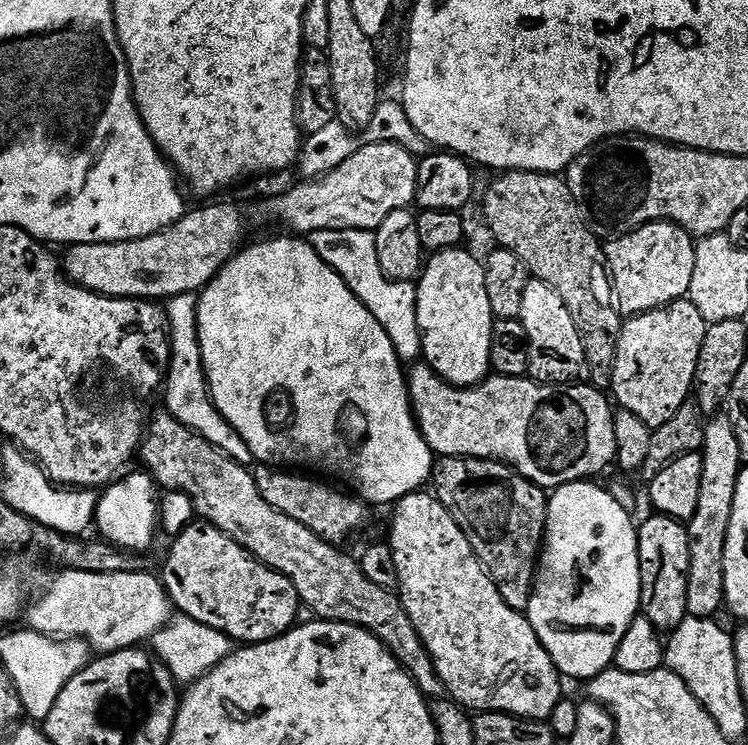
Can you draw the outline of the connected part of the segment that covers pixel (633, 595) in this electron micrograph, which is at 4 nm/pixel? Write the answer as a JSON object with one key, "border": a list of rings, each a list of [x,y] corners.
{"border":[[[596,482],[564,484],[548,496],[548,521],[544,524],[542,551],[526,609],[530,626],[550,654],[557,672],[561,677],[573,676],[581,682],[593,680],[615,661],[626,630],[640,612],[638,528],[635,523],[632,525],[633,513],[623,508],[615,495],[592,483]]]}

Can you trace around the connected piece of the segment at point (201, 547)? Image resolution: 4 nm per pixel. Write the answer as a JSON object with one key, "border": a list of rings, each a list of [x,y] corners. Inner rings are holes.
{"border":[[[193,522],[187,524],[182,531],[175,536],[171,541],[172,549],[168,552],[168,557],[164,560],[164,576],[162,575],[162,583],[165,592],[168,594],[168,599],[173,605],[176,604],[183,615],[194,618],[198,622],[202,622],[206,626],[210,626],[214,630],[218,630],[222,634],[226,634],[233,642],[239,642],[241,645],[247,646],[250,644],[260,644],[263,640],[273,640],[275,636],[280,636],[283,632],[288,631],[293,627],[296,616],[296,608],[301,607],[300,595],[294,590],[294,586],[290,582],[290,578],[286,578],[282,574],[273,572],[272,569],[267,568],[265,564],[255,560],[251,554],[248,553],[242,546],[238,546],[238,542],[234,542],[222,530],[218,530],[214,525],[207,522]]]}

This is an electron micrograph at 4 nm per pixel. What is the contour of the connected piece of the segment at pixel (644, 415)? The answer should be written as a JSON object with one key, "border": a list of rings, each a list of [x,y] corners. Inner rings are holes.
{"border":[[[687,298],[675,300],[666,308],[655,308],[652,312],[641,312],[638,316],[625,319],[616,337],[616,357],[610,369],[610,392],[616,395],[619,407],[646,422],[646,426],[653,430],[670,422],[670,418],[674,418],[674,414],[689,403],[693,395],[698,354],[702,350],[702,338],[706,338],[708,325]]]}

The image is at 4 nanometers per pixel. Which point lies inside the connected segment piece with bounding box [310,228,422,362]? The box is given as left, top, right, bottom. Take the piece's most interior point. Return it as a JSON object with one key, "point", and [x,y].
{"point":[351,252]}

